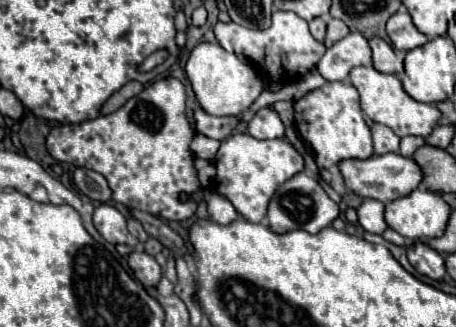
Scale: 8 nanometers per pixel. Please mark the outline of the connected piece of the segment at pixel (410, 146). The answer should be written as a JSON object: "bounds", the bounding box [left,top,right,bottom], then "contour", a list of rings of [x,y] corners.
{"bounds":[401,137,425,157],"contour":[[[403,137],[401,139],[401,155],[403,157],[413,157],[413,153],[421,147],[421,145],[425,145],[425,139],[423,137]]]}

